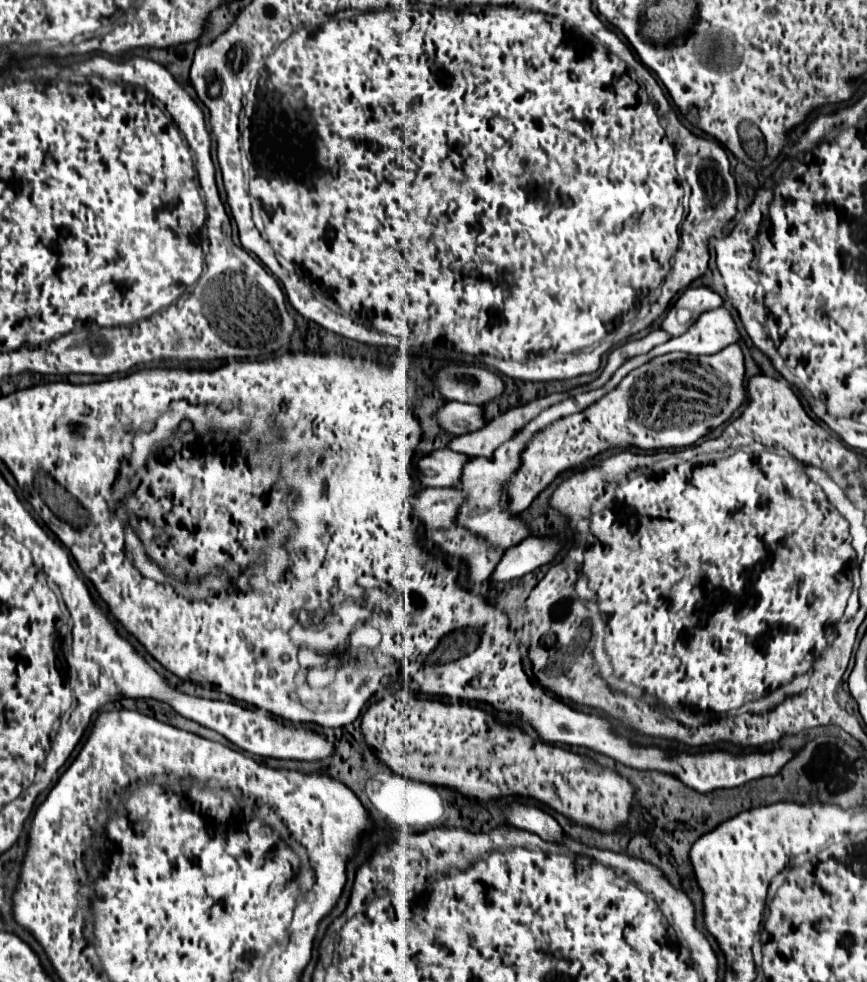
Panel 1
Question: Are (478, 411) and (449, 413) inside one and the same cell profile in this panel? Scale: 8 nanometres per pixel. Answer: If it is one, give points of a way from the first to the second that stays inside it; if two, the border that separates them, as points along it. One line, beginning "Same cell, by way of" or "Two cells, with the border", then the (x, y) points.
Same cell, by way of (463, 411)

